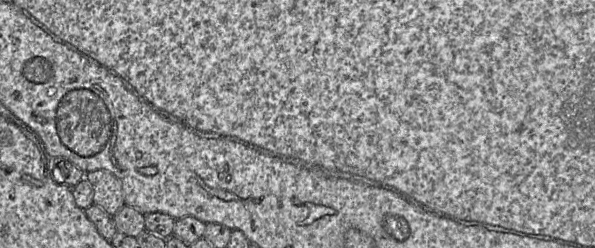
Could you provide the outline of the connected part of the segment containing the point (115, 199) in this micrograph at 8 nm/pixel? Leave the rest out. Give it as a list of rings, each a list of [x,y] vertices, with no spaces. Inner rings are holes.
[[[99,169],[86,173],[85,178],[93,187],[93,203],[111,217],[125,206],[122,183],[113,173]]]

